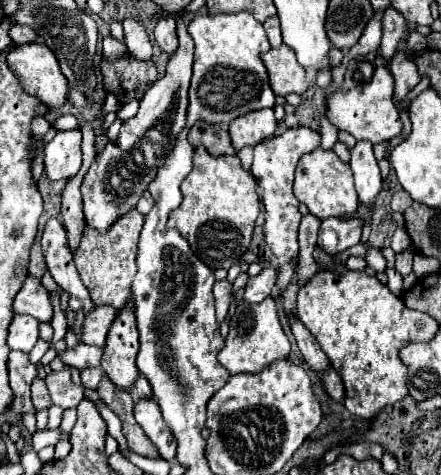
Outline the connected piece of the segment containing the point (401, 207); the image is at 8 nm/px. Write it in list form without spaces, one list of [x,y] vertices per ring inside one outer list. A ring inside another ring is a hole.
[[[400,190],[400,192],[396,192],[394,194],[394,198],[392,198],[392,210],[394,212],[400,212],[400,214],[404,214],[404,210],[408,210],[408,206],[412,206],[412,198],[410,198],[410,194],[406,194],[404,190]]]

